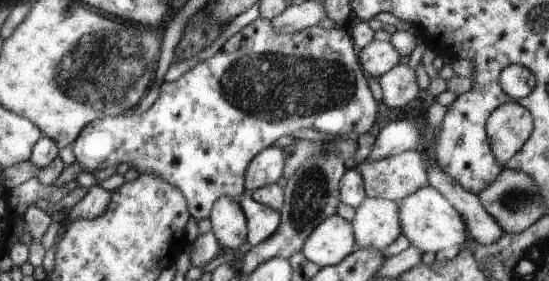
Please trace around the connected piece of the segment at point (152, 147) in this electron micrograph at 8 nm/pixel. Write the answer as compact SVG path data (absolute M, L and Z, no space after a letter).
M257 18L255 21L231 36L222 48L213 56L190 69L185 75L173 82L164 82L159 87L158 98L154 101L151 108L147 109L143 114L136 116L134 113L124 113L117 116L106 116L99 120L88 123L80 132L76 141L72 143L73 153L80 165L86 167L88 172L95 173L97 170L110 167L111 165L120 165L121 163L129 163L139 173L150 172L156 177L175 185L182 190L184 197L187 199L188 209L191 216L196 220L209 217L213 203L222 196L228 196L235 199L245 192L245 171L248 164L268 146L272 146L274 141L284 135L292 135L298 129L312 129L323 131L328 135L336 135L339 137L352 136L357 138L363 133L369 133L374 121L376 121L376 113L378 113L378 102L374 99L374 95L368 86L369 76L362 69L358 52L352 37L348 36L344 27L330 29L322 28L318 25L305 27L300 31L291 34L280 34L277 32L270 20Z

